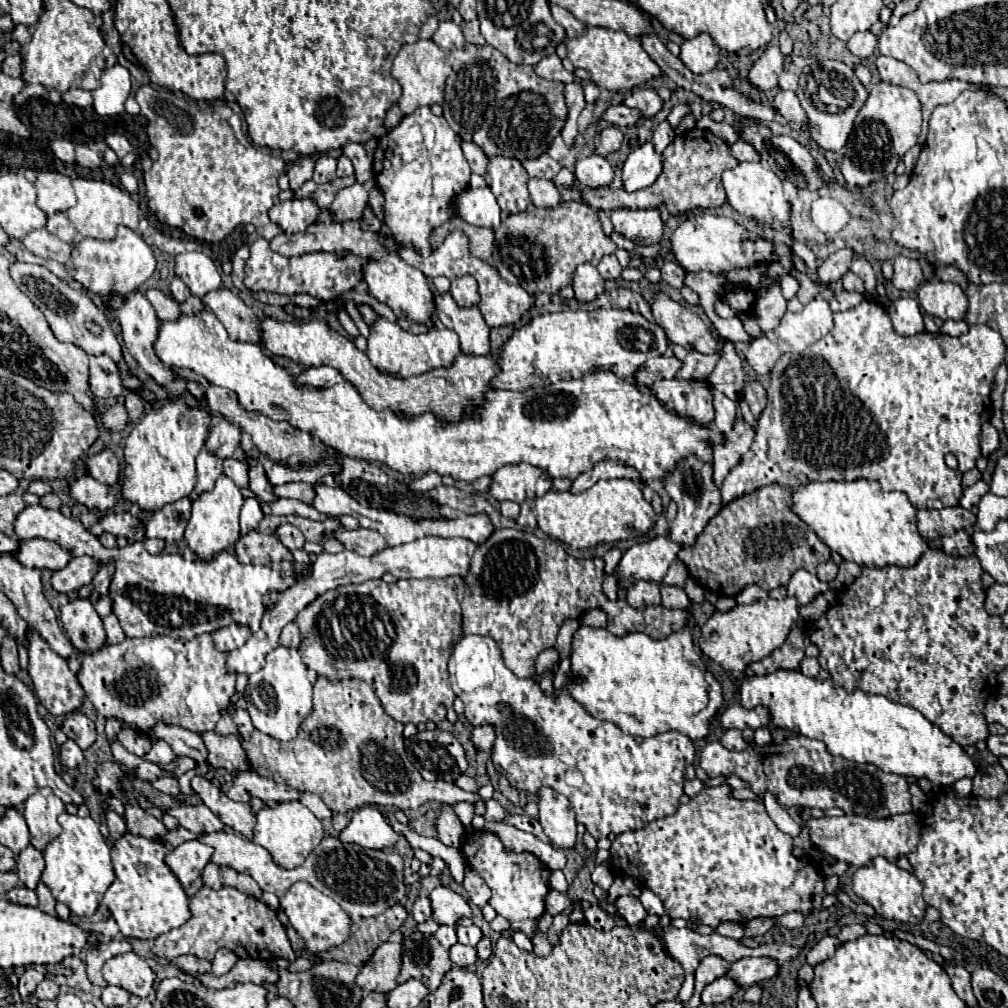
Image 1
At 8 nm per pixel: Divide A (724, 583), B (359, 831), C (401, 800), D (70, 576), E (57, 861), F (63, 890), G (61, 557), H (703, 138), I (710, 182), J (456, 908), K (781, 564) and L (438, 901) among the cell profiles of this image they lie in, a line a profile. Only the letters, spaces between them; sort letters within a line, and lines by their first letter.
A K
B
C
D
E F
G
H I
J L

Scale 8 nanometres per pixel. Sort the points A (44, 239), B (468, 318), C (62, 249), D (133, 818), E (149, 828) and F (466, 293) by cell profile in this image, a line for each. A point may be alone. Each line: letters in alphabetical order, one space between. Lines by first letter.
A C
B
D E
F

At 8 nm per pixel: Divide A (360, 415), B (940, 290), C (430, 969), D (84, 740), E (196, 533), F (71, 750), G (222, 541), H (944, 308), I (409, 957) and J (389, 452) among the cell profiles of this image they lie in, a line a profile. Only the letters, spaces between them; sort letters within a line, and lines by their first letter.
A J
B H
C I
D
E G
F

